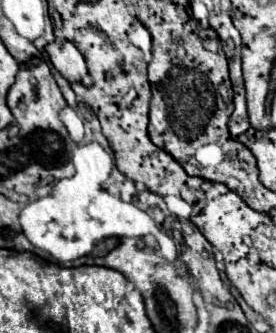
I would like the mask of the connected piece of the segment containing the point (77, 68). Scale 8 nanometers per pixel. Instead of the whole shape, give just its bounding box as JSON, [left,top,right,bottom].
[46,40,88,82]

